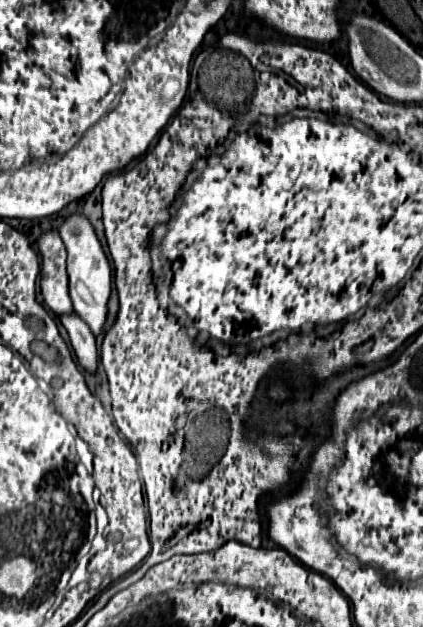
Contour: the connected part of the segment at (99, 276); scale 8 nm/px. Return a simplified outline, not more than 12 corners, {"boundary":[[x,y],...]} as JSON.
{"boundary":[[69,215],[73,309],[99,335],[107,319],[111,265],[91,221]]}

